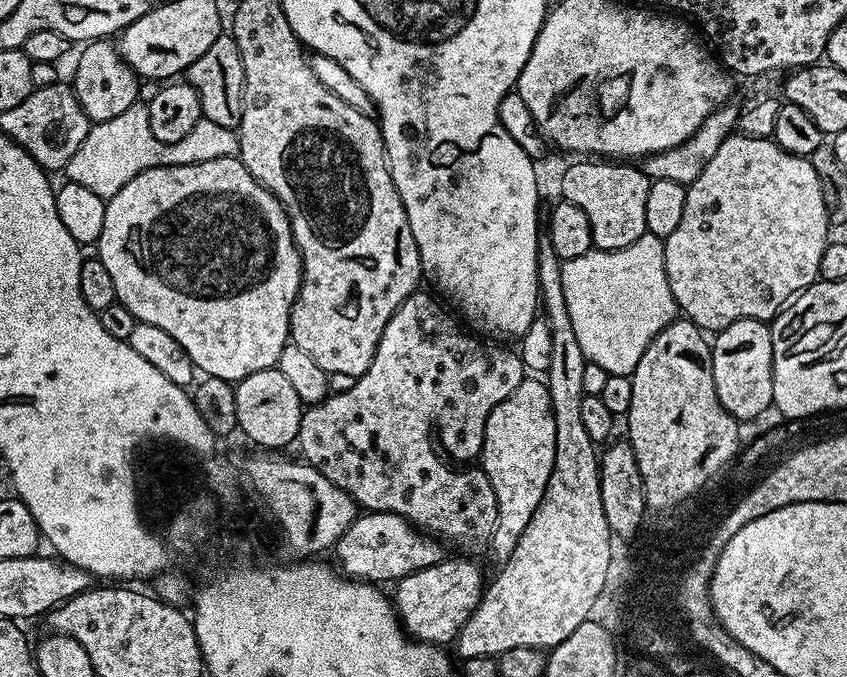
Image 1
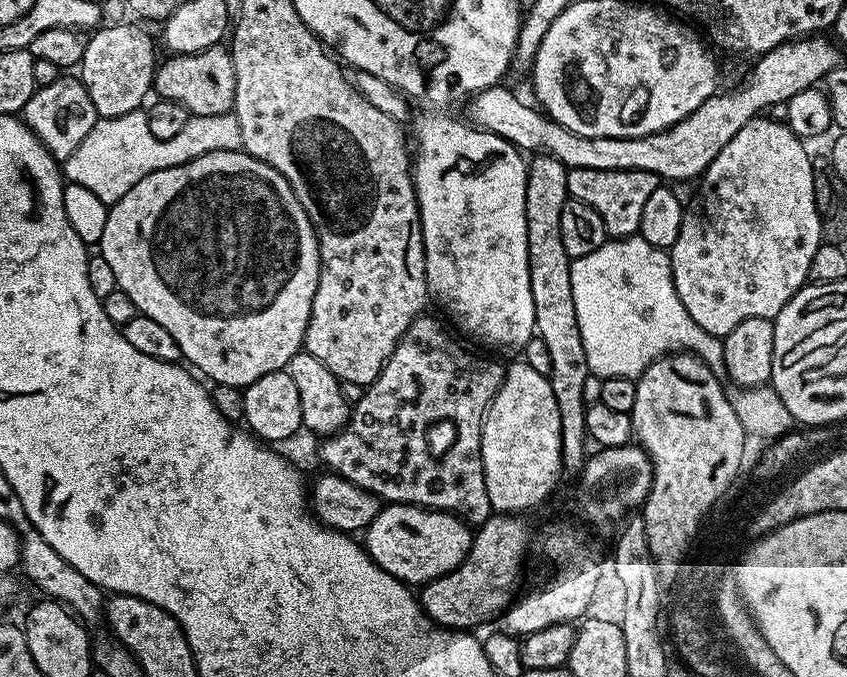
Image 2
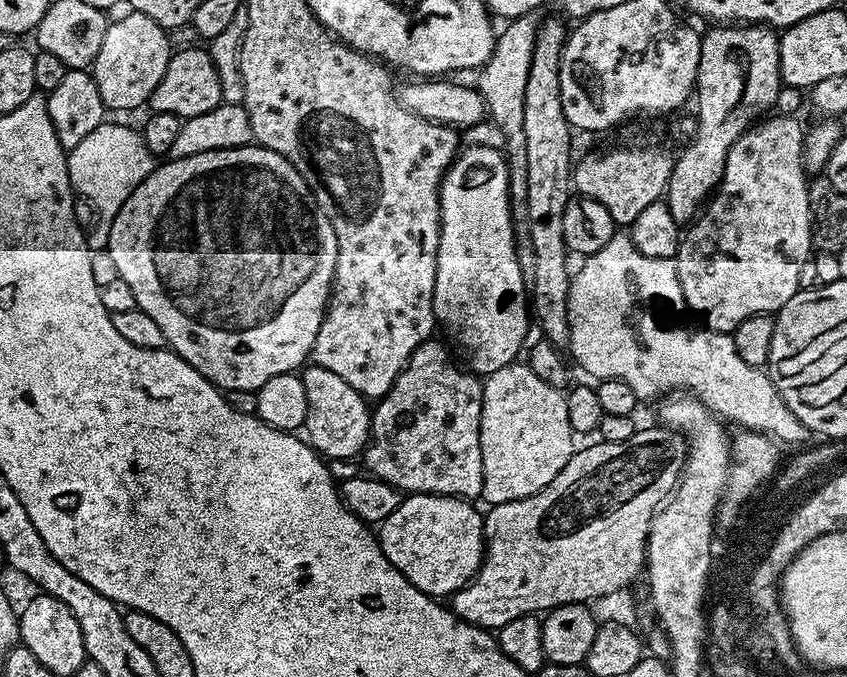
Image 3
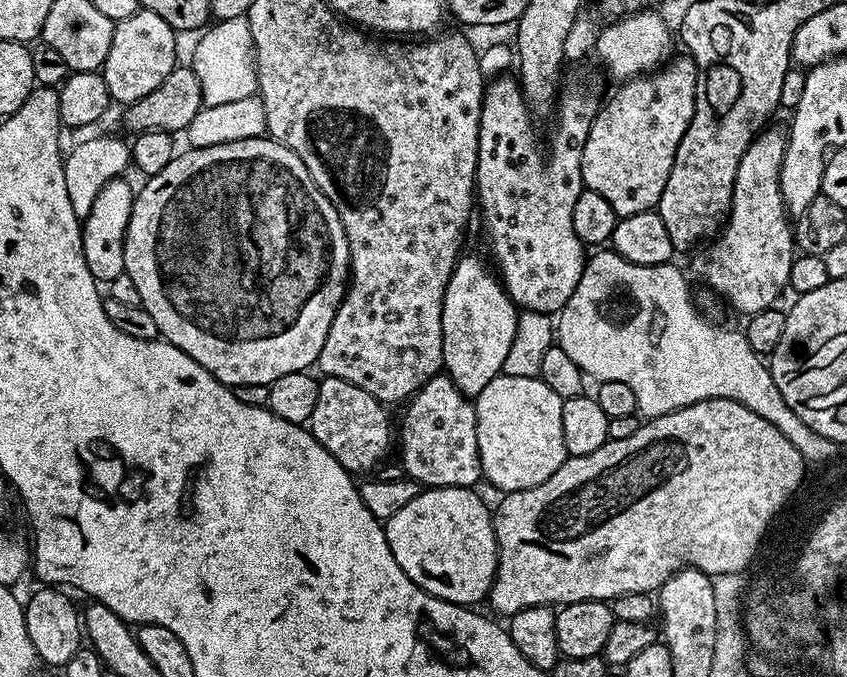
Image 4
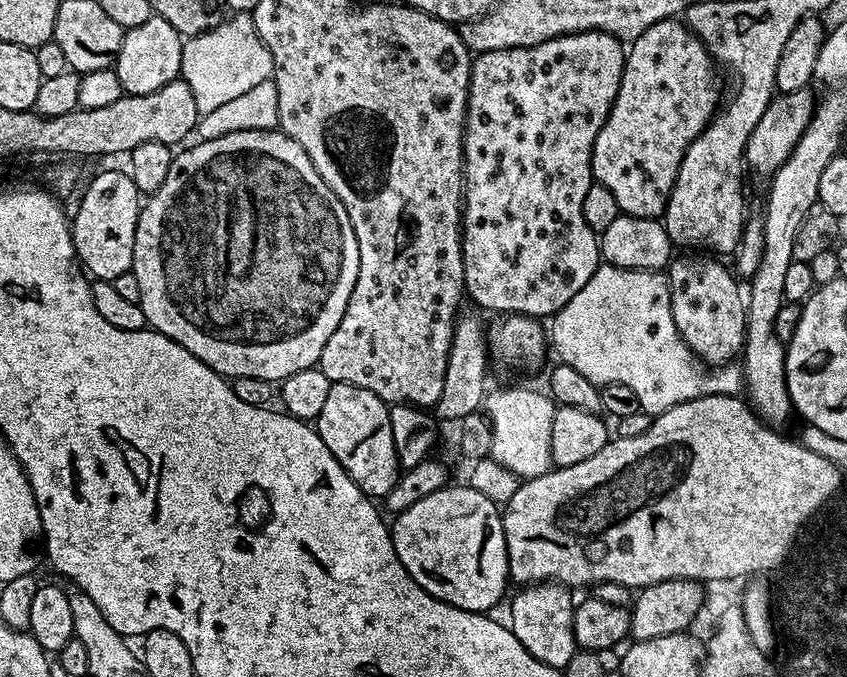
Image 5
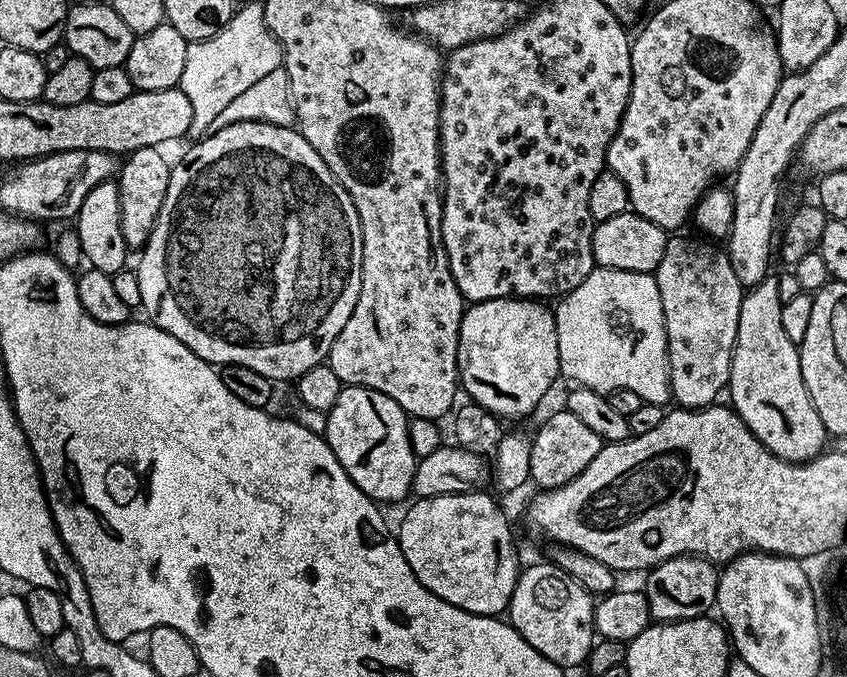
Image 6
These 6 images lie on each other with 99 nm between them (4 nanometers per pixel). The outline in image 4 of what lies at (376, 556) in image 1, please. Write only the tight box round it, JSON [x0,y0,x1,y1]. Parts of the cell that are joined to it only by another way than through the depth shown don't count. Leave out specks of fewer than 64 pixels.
[384,488,496,606]

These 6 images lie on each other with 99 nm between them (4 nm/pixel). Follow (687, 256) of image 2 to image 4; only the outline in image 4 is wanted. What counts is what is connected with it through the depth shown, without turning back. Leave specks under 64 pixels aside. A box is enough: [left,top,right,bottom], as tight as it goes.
[692,127,798,314]

